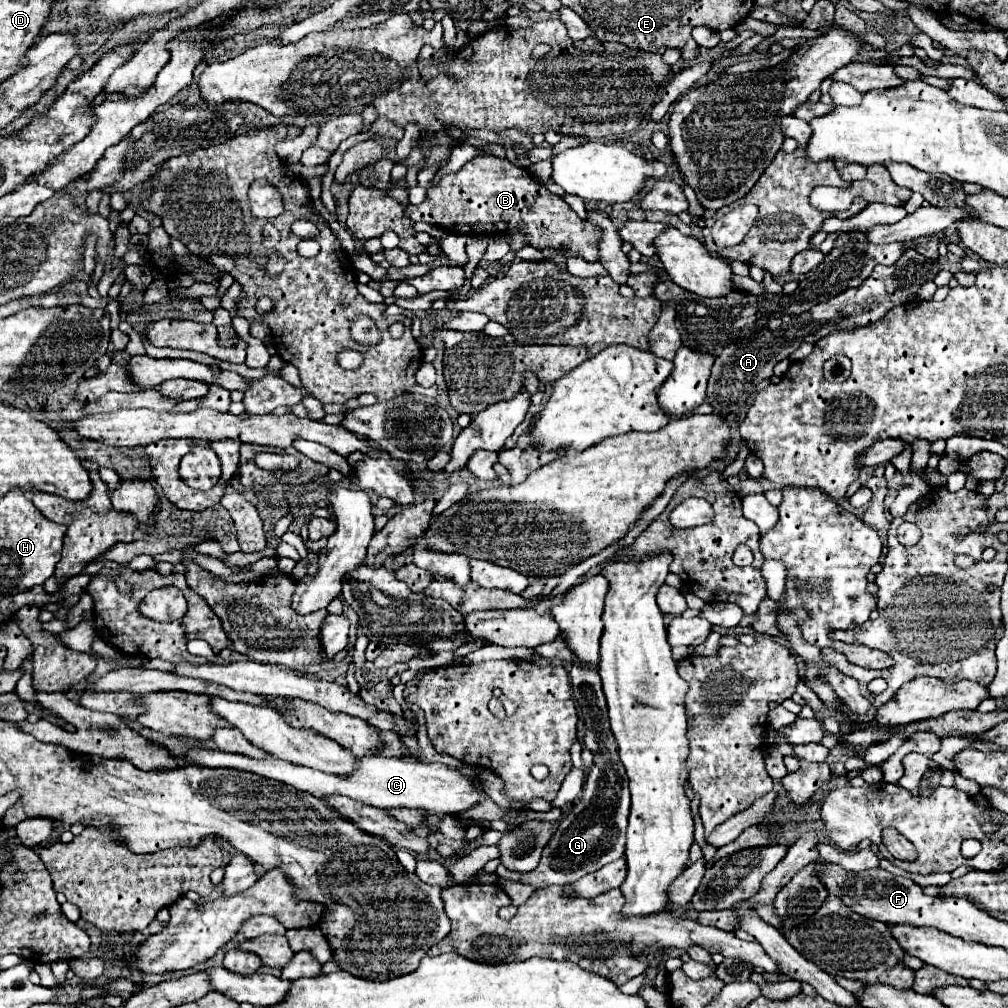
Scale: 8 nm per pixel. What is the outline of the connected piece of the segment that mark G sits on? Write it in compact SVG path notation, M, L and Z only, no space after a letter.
M572 666L570 670L572 696L580 706L582 720L586 724L584 746L594 756L594 766L588 770L582 796L574 802L572 810L560 820L552 840L542 850L542 858L536 870L532 872L510 872L502 864L498 864L496 874L506 880L530 884L534 890L542 890L546 886L564 886L576 882L578 878L600 870L602 866L624 856L626 844L626 826L628 826L628 810L630 810L630 790L628 776L618 758L618 746L608 722L608 706L600 686L598 670Z

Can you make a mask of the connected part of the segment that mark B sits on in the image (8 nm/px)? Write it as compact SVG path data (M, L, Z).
M478 156L464 164L458 172L446 174L436 186L428 186L426 200L418 206L408 206L406 216L414 222L436 224L444 230L454 230L458 234L480 234L484 224L506 222L506 230L520 230L526 236L526 244L538 250L556 248L560 254L572 252L586 262L598 260L598 244L602 230L590 224L556 194L548 192L544 184L536 182L528 170L514 166L506 158Z

